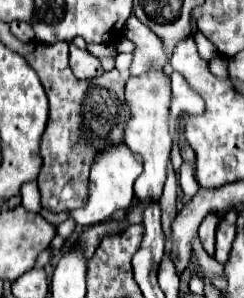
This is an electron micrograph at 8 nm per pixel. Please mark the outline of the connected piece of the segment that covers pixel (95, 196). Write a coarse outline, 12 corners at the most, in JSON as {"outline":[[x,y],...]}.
{"outline":[[126,145],[100,153],[90,171],[78,225],[96,225],[128,211],[142,173]]}

